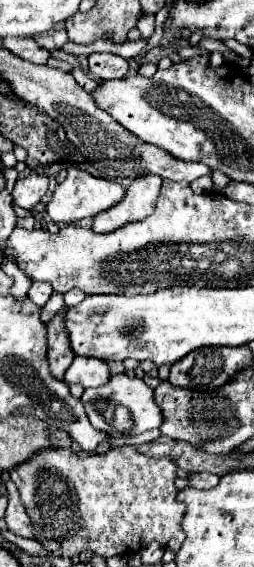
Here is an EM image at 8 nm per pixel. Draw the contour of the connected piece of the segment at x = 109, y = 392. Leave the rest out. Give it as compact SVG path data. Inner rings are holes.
M118 374L118 376L112 376L112 380L104 386L98 386L98 388L88 388L82 396L82 402L84 402L84 408L86 408L86 414L92 422L94 428L100 428L102 432L110 432L112 438L118 438L118 436L136 436L136 434L142 434L146 430L154 430L154 428L160 428L160 424L164 422L164 416L162 416L162 410L158 408L158 404L154 402L154 390L144 382L144 380L138 380L138 378L130 378L126 374ZM118 406L124 406L128 412L130 412L130 420L132 420L132 426L128 430L116 430L114 428L114 414L116 414L116 408Z

